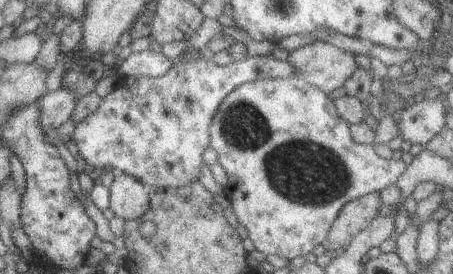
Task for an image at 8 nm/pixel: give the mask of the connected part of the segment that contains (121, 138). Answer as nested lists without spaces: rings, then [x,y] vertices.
[[[271,54],[267,56],[246,56],[236,62],[229,60],[225,66],[216,65],[211,59],[202,56],[195,60],[183,60],[171,64],[171,67],[160,76],[138,78],[123,77],[106,96],[99,106],[86,118],[75,125],[72,140],[81,158],[93,169],[123,172],[137,178],[141,184],[151,188],[176,188],[198,180],[199,170],[203,165],[201,154],[209,145],[209,122],[219,106],[219,102],[239,84],[261,78],[290,77],[295,68],[287,60],[277,60]]]

